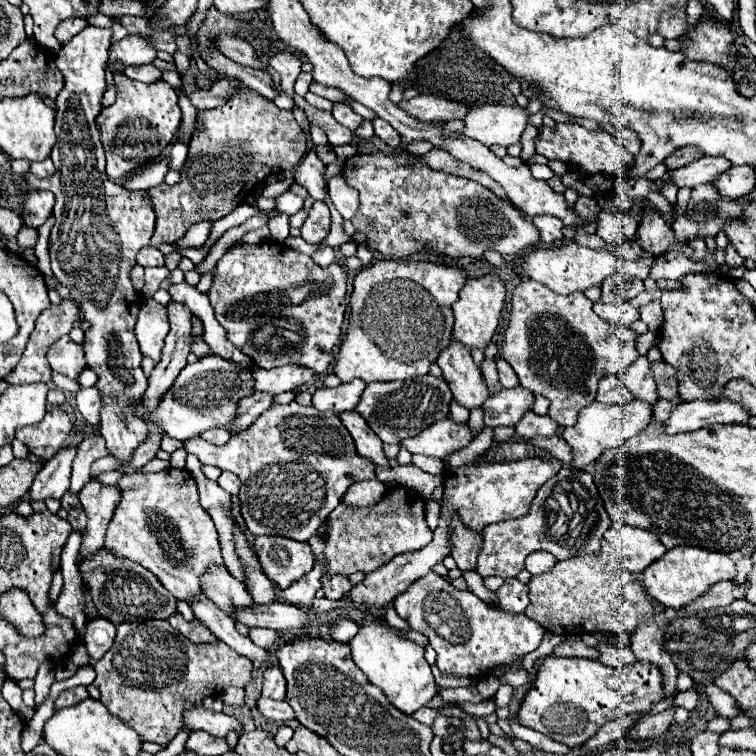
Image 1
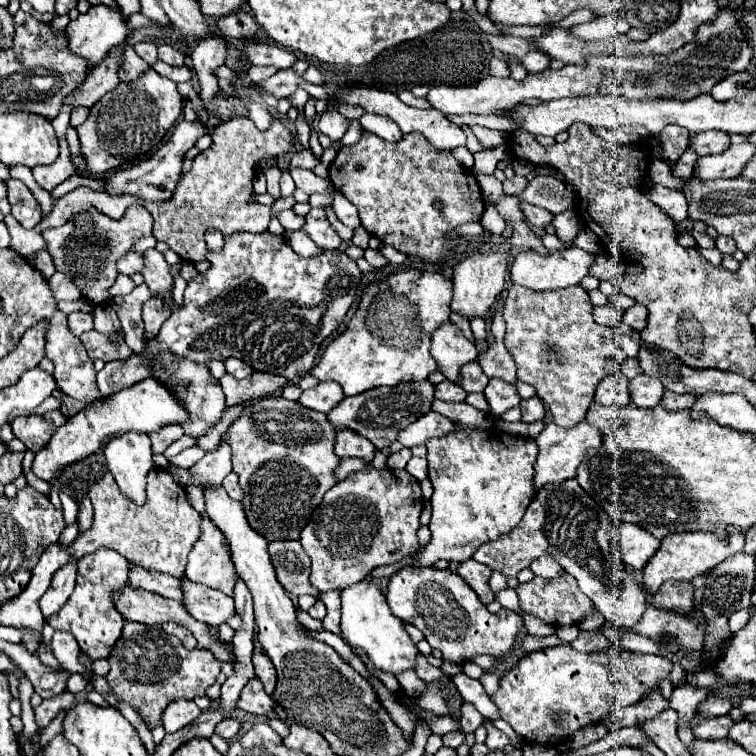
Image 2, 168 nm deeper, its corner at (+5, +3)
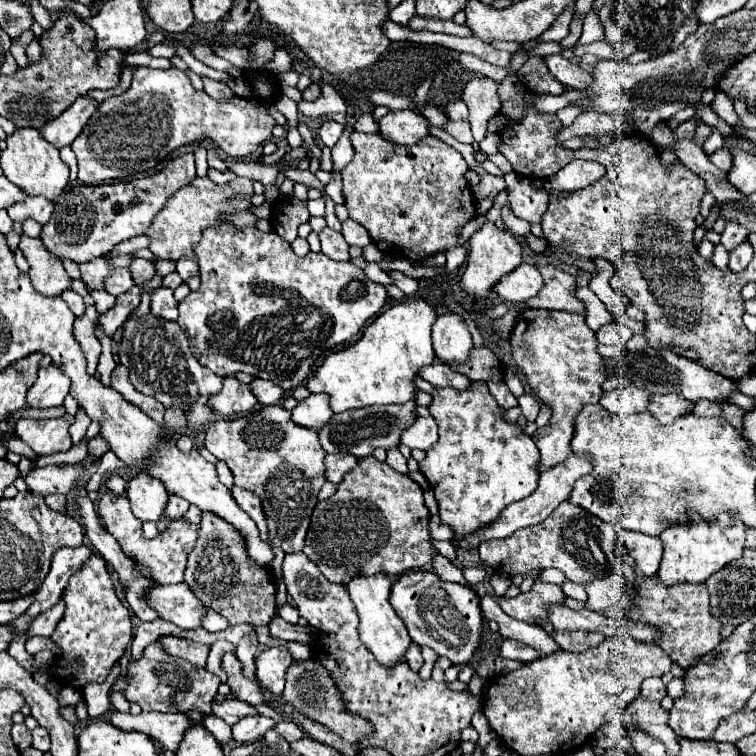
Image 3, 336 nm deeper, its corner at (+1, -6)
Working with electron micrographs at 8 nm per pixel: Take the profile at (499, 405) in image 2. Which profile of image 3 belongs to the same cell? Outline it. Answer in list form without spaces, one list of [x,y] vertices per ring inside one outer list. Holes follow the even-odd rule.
[[[490,382],[488,388],[490,388],[490,394],[496,398],[496,402],[498,402],[498,406],[500,406],[502,410],[508,410],[508,408],[518,406],[516,398],[510,394],[510,390],[508,390],[508,386],[506,386],[504,382],[500,382],[500,384]]]

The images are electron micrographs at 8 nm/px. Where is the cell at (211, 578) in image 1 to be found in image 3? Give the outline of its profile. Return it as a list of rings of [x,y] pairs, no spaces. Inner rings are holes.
[[[202,514],[198,542],[190,552],[186,578],[184,582],[218,614],[222,614],[232,626],[250,622],[256,632],[268,630],[268,622],[274,616],[274,592],[276,582],[264,570],[254,570],[250,560],[246,558],[246,550],[242,550],[242,538],[234,534],[232,526],[226,526],[222,518],[214,518],[214,514]]]

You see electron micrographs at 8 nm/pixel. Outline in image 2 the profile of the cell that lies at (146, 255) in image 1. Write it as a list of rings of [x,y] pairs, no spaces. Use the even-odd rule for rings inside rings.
[[[130,251],[130,253],[126,253],[126,257],[118,259],[118,273],[132,275],[132,273],[138,273],[142,267],[144,267],[144,255],[140,255],[140,253]]]

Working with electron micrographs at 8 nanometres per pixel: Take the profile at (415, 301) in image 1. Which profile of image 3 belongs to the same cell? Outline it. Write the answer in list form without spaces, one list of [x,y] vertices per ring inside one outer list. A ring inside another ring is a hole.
[[[424,296],[394,302],[388,310],[384,310],[380,316],[376,316],[372,324],[366,326],[366,330],[358,342],[354,342],[352,346],[348,346],[344,350],[330,354],[322,362],[318,372],[308,380],[308,384],[306,384],[308,390],[314,394],[316,392],[328,394],[330,406],[334,412],[346,412],[346,410],[362,408],[362,406],[370,406],[370,404],[404,404],[404,402],[412,400],[418,392],[418,388],[416,388],[418,370],[426,364],[434,364],[434,360],[436,360],[434,350],[432,350],[432,338],[430,338],[430,326],[438,318],[436,306],[438,304],[434,300],[424,298]]]

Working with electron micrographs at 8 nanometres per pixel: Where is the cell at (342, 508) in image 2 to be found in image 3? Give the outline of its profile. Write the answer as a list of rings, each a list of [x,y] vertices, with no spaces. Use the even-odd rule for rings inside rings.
[[[366,456],[358,462],[358,468],[350,470],[338,492],[314,508],[310,528],[306,534],[304,554],[320,568],[328,582],[348,584],[354,576],[388,574],[398,576],[408,570],[418,570],[430,564],[436,550],[430,544],[428,534],[428,508],[424,506],[422,488],[412,482],[410,476],[392,470],[386,462],[378,462],[374,456]]]

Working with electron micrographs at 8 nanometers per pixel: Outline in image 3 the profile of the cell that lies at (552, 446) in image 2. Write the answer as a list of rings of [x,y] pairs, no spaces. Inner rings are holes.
[[[570,452],[564,462],[560,462],[560,464],[556,464],[556,466],[552,466],[552,468],[540,472],[538,488],[536,488],[528,498],[510,504],[510,506],[502,512],[502,520],[498,520],[494,526],[486,526],[486,532],[478,530],[476,536],[466,538],[466,542],[460,542],[460,546],[462,546],[462,548],[468,548],[468,546],[478,548],[478,544],[480,544],[482,540],[508,538],[508,536],[510,536],[514,530],[518,530],[518,528],[526,528],[526,526],[534,526],[536,522],[542,522],[554,508],[558,508],[560,502],[564,502],[564,500],[570,498],[570,492],[572,492],[574,482],[576,482],[580,476],[588,474],[590,470],[592,470],[592,458],[588,458],[586,454],[584,454],[584,456],[576,456],[574,452]]]

